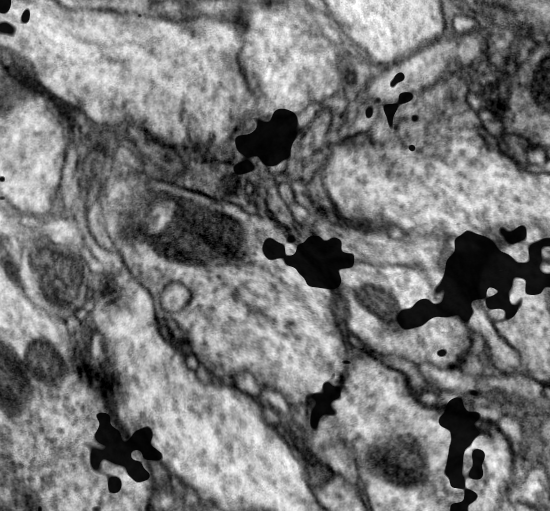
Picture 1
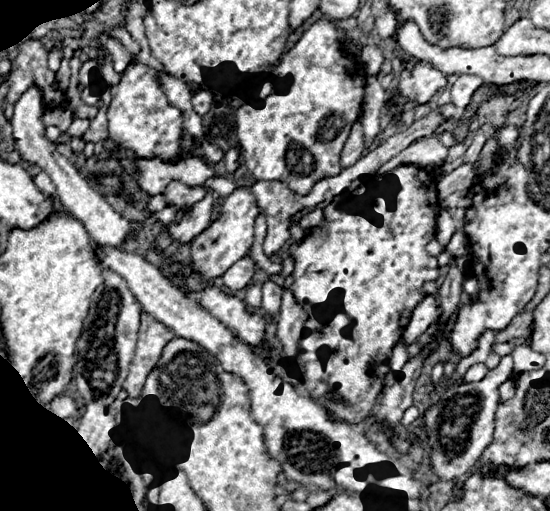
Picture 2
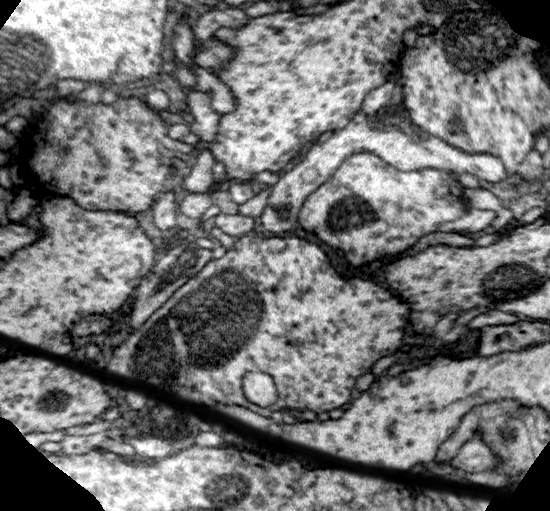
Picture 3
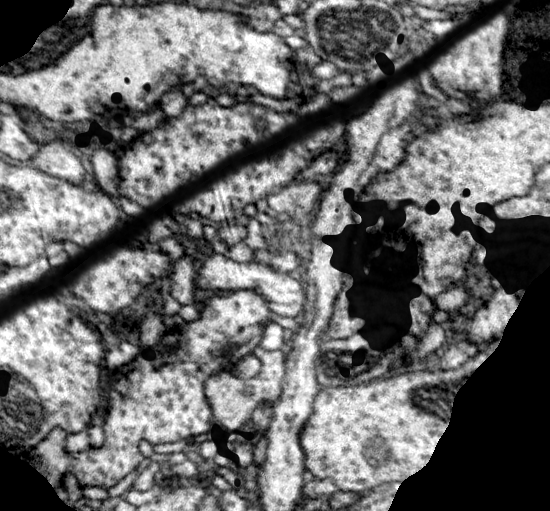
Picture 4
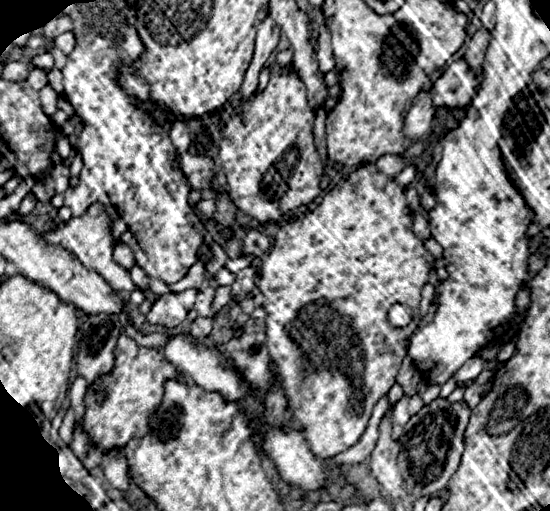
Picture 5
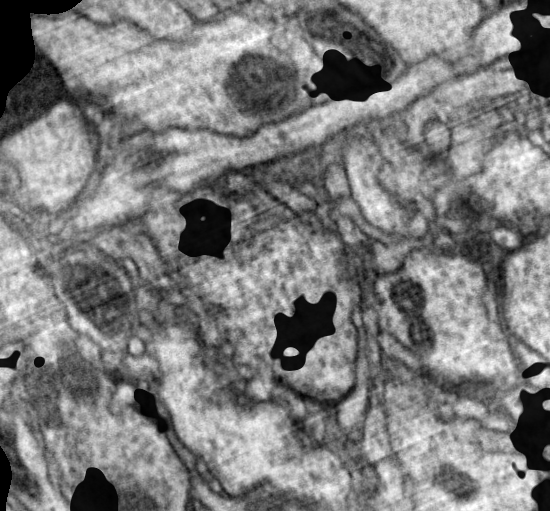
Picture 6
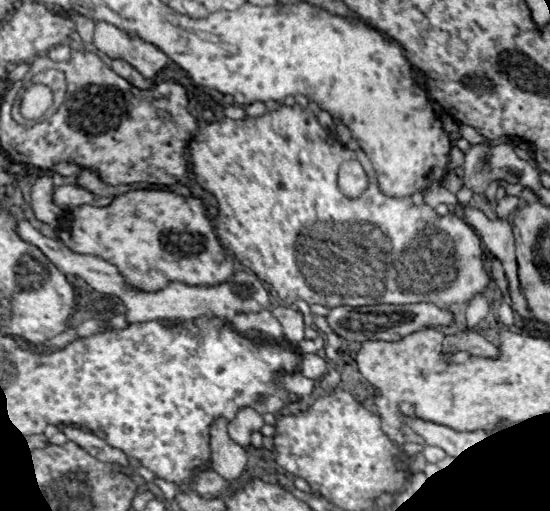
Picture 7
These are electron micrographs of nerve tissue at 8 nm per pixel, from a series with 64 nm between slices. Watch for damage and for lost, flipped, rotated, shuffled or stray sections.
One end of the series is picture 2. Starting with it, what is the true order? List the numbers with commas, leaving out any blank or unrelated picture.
2, 6, 4, 5, 1, 3, 7

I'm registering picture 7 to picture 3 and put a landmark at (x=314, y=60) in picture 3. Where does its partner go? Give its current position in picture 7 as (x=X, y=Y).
(x=137, y=399)

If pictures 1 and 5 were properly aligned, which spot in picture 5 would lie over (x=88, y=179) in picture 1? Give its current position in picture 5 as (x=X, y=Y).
(x=332, y=483)

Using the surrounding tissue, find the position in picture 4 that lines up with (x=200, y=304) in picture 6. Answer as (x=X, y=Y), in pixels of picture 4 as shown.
(x=281, y=114)

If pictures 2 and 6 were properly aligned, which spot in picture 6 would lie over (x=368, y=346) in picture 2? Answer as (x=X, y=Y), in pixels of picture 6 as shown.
(x=212, y=266)

